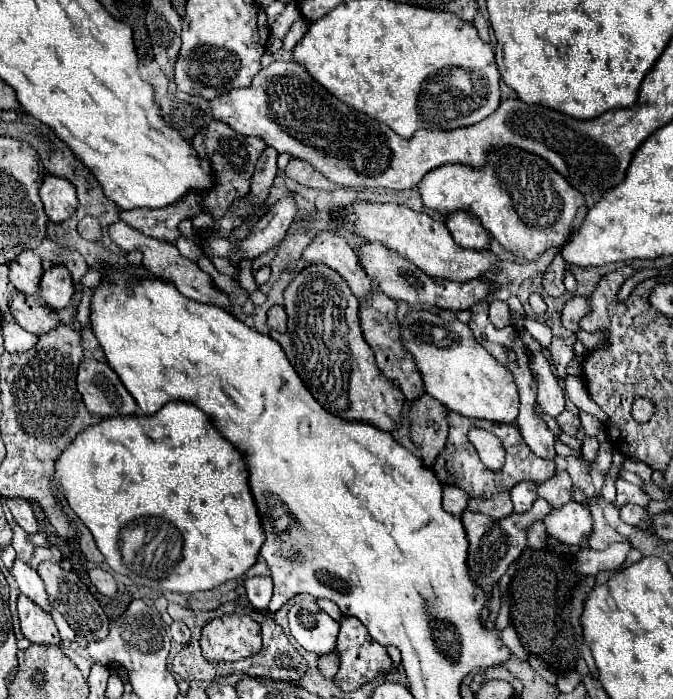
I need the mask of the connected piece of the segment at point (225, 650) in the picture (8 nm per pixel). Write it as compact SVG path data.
M226 614L202 628L202 656L210 662L236 662L258 652L262 644L258 622L240 614Z

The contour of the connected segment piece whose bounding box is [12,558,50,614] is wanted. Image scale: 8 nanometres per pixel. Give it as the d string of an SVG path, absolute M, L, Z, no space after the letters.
M16 558L14 566L12 566L12 576L18 582L20 592L30 598L34 604L38 604L44 612L50 614L50 602L48 602L48 594L44 590L44 582L38 576L38 572L34 568L30 568L24 560Z

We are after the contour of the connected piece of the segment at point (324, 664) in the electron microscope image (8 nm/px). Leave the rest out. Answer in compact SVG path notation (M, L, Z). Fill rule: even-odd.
M330 652L330 654L326 654L326 656L320 656L320 660L318 660L318 670L322 672L322 676L334 678L336 672L338 672L338 654L336 654L336 652Z

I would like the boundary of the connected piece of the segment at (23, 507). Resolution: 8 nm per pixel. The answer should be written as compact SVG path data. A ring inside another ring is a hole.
M10 498L10 500L8 500L8 508L10 508L14 520L18 522L18 526L26 530L26 534L38 532L38 522L36 522L36 518L34 518L34 512L32 512L32 506L30 506L28 500Z

